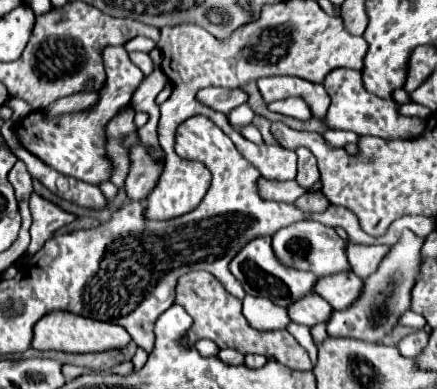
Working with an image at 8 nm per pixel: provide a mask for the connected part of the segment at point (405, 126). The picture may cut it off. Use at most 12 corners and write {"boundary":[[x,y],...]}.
{"boundary":[[360,71],[324,77],[332,103],[330,129],[412,139],[420,121],[398,115],[396,101],[378,99]]}

